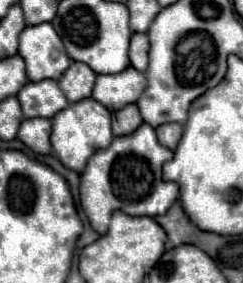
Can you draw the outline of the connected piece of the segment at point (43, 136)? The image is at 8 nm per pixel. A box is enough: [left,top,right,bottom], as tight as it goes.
[17,118,51,154]

